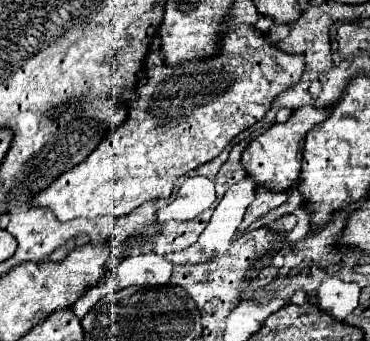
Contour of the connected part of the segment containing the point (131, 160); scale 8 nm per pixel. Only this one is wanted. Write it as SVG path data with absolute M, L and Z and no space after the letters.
M231 24L221 36L221 52L217 52L217 56L209 56L209 60L189 60L189 64L177 64L173 68L169 68L169 64L151 66L145 82L139 84L133 90L133 98L125 102L125 122L113 128L113 132L103 138L81 164L77 164L77 168L69 168L69 172L63 172L53 184L49 184L49 188L35 194L31 204L51 210L57 220L67 222L79 216L95 218L101 214L119 218L133 212L147 200L169 198L177 178L211 162L239 132L259 122L271 108L271 102L283 90L299 82L303 66L303 56L277 50L255 28L247 32L247 24Z

